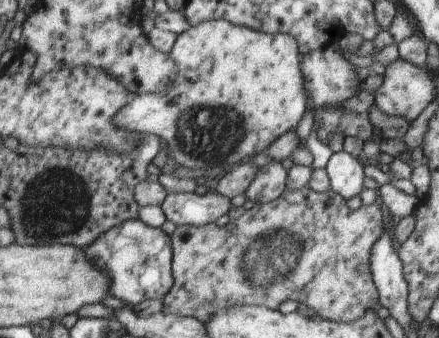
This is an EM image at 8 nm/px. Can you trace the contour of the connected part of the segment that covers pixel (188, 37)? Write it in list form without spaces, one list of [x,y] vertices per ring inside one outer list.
[[[214,19],[214,21],[204,21],[198,23],[197,25],[190,25],[186,31],[178,33],[176,39],[174,39],[174,44],[169,52],[169,57],[172,59],[174,65],[177,68],[176,78],[173,83],[167,89],[165,94],[141,94],[133,95],[129,103],[122,105],[122,109],[114,115],[112,123],[124,131],[132,131],[136,133],[153,134],[160,139],[164,139],[164,143],[167,144],[168,149],[170,149],[170,160],[173,163],[178,163],[188,169],[203,169],[209,171],[215,167],[227,168],[236,166],[236,163],[242,161],[247,161],[247,159],[254,154],[260,153],[262,149],[270,146],[272,142],[280,138],[282,135],[286,134],[292,130],[296,123],[300,121],[302,113],[304,113],[304,94],[303,94],[303,76],[300,73],[298,65],[298,55],[296,55],[296,40],[293,36],[287,33],[275,33],[267,34],[264,32],[259,32],[253,30],[252,28],[247,28],[244,26],[235,26],[226,20]]]

